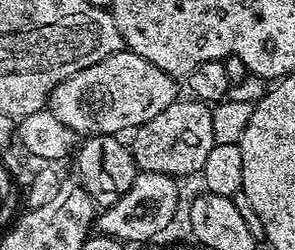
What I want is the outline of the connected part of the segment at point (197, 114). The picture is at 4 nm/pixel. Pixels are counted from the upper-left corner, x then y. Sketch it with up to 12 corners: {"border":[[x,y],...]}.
{"border":[[177,99],[135,128],[139,170],[183,179],[216,146],[212,107]]}

